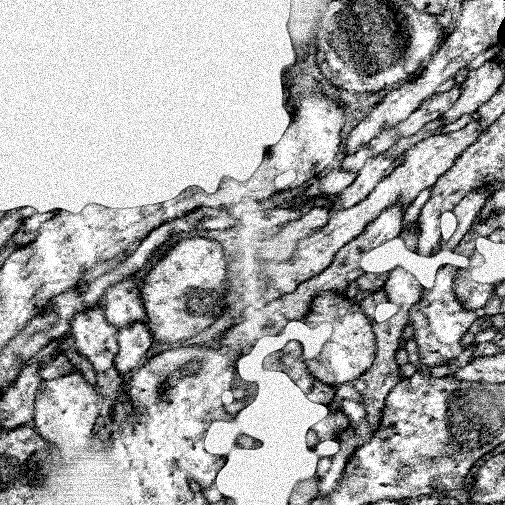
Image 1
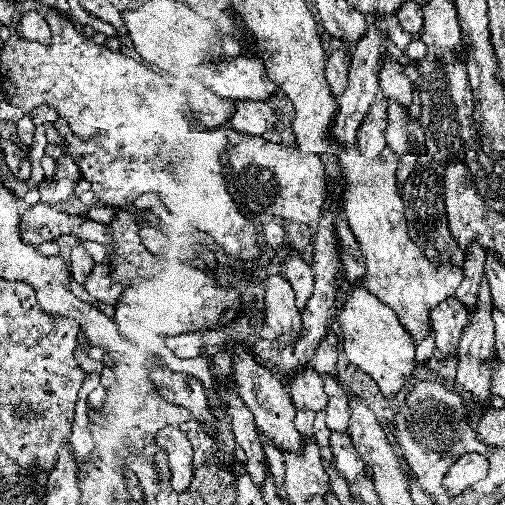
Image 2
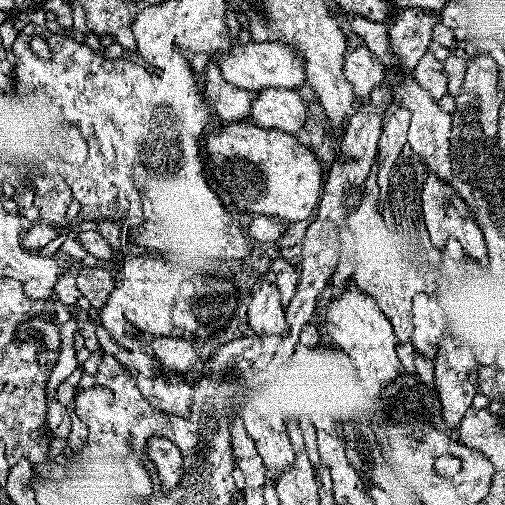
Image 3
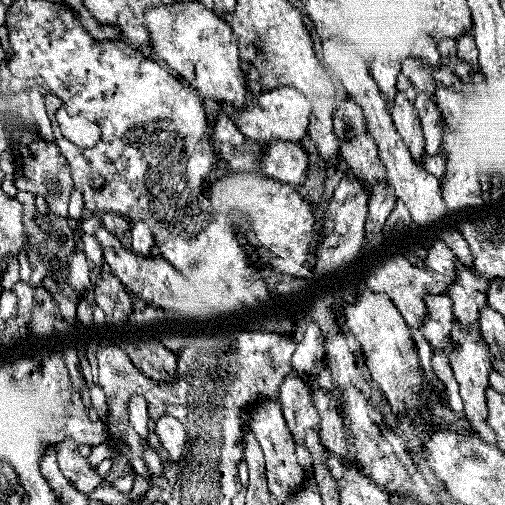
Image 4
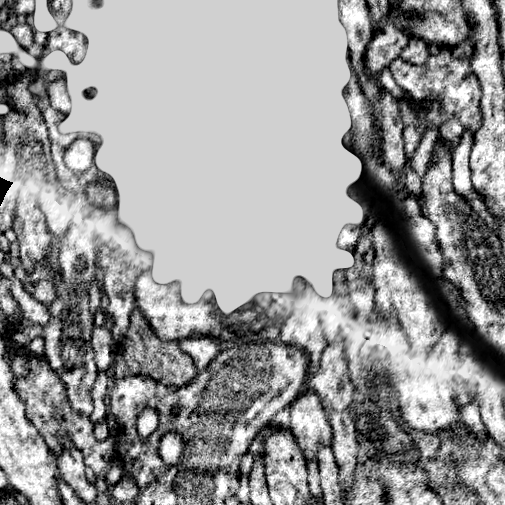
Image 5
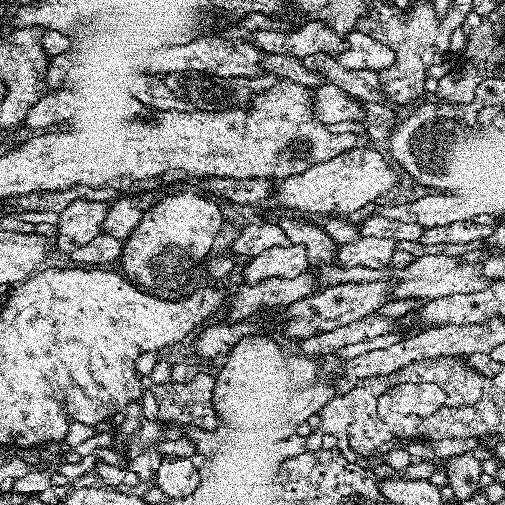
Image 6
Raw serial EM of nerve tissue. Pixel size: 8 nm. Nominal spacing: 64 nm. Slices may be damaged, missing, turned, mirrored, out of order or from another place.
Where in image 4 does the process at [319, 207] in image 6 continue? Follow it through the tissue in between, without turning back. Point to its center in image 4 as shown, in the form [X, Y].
[387, 344]

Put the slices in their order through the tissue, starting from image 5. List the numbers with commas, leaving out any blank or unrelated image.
5, 4, 3, 2, 6, 1

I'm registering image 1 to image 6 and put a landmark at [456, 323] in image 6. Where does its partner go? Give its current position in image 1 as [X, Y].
[487, 169]

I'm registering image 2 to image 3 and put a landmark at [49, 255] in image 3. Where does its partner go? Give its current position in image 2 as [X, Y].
[56, 252]

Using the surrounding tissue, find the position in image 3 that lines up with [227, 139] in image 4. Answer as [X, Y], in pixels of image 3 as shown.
[223, 97]

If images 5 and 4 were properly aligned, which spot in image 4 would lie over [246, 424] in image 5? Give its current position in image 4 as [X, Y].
[240, 415]

